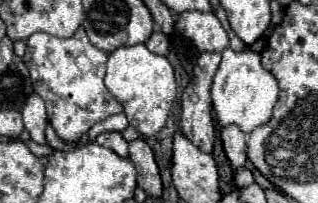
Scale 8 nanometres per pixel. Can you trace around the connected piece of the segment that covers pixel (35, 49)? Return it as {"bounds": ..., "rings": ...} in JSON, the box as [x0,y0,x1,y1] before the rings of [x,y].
{"bounds":[22,27,122,143],"rings":[[[82,27],[68,39],[60,39],[50,33],[34,33],[26,43],[28,49],[22,59],[30,69],[36,95],[46,103],[48,121],[62,141],[74,143],[92,125],[108,119],[110,115],[122,113],[122,103],[118,103],[104,85],[106,53],[88,41]]]}

